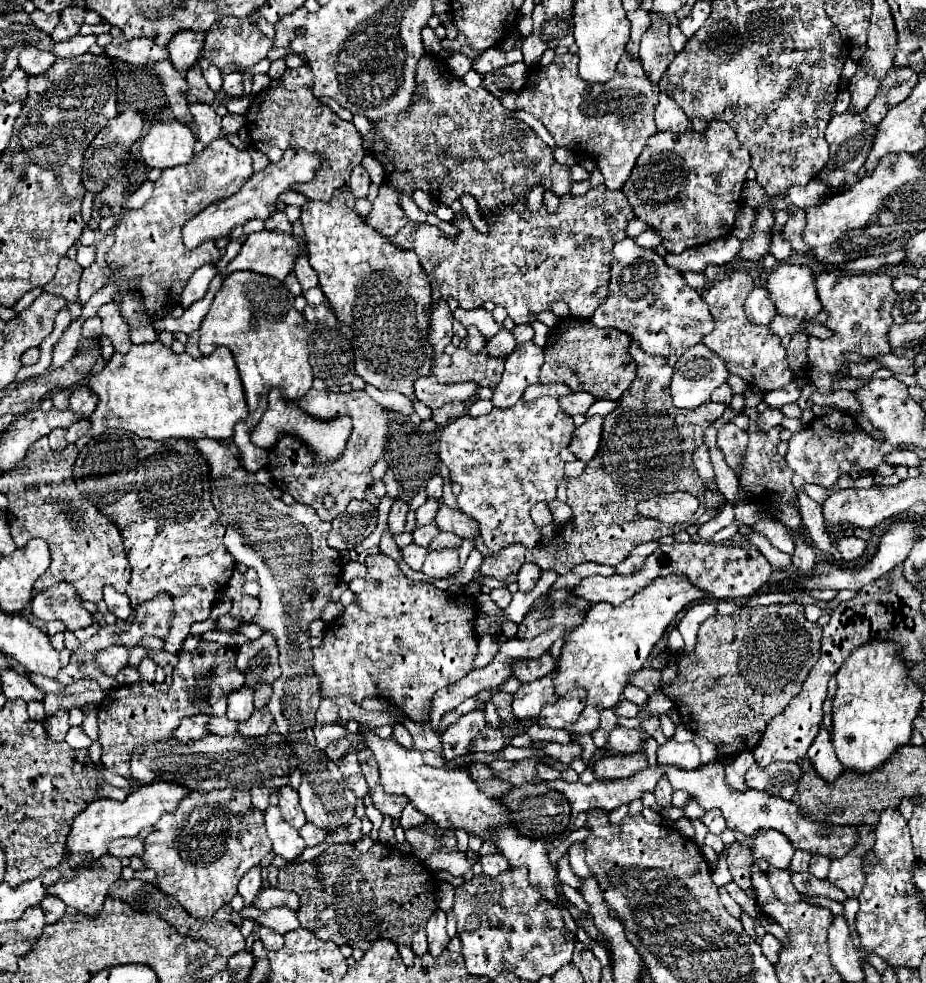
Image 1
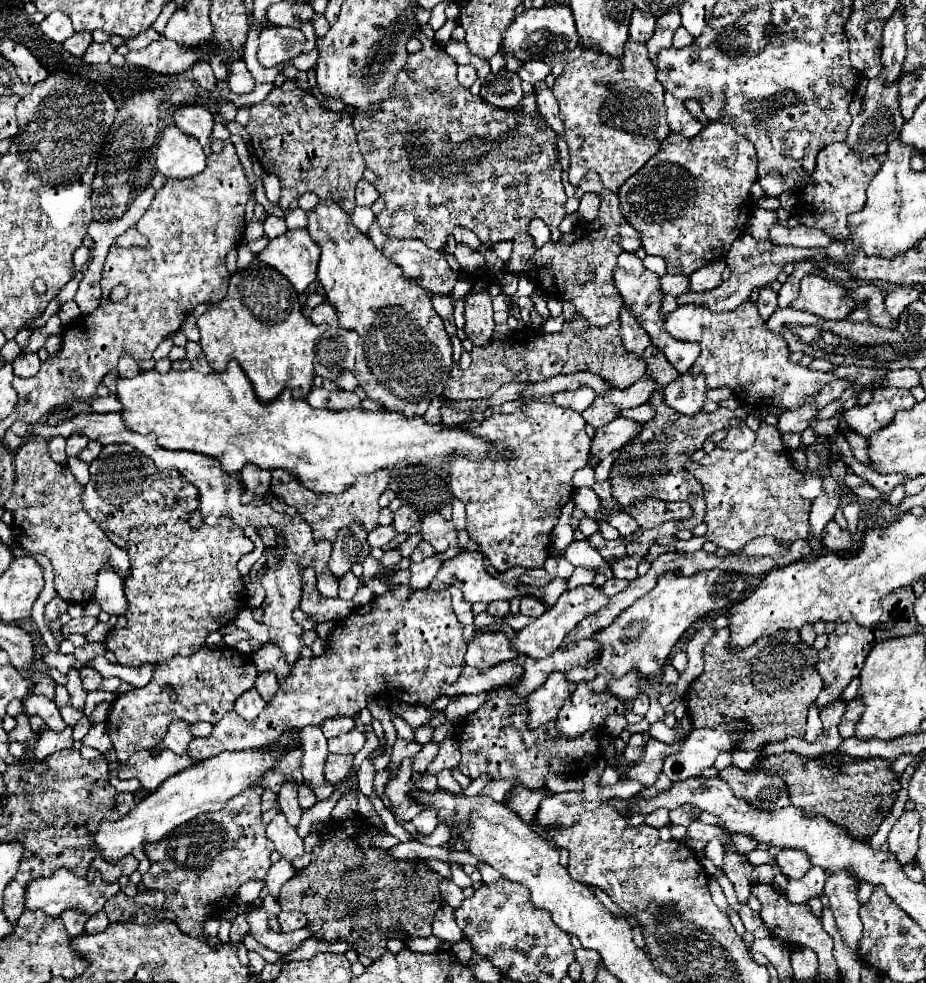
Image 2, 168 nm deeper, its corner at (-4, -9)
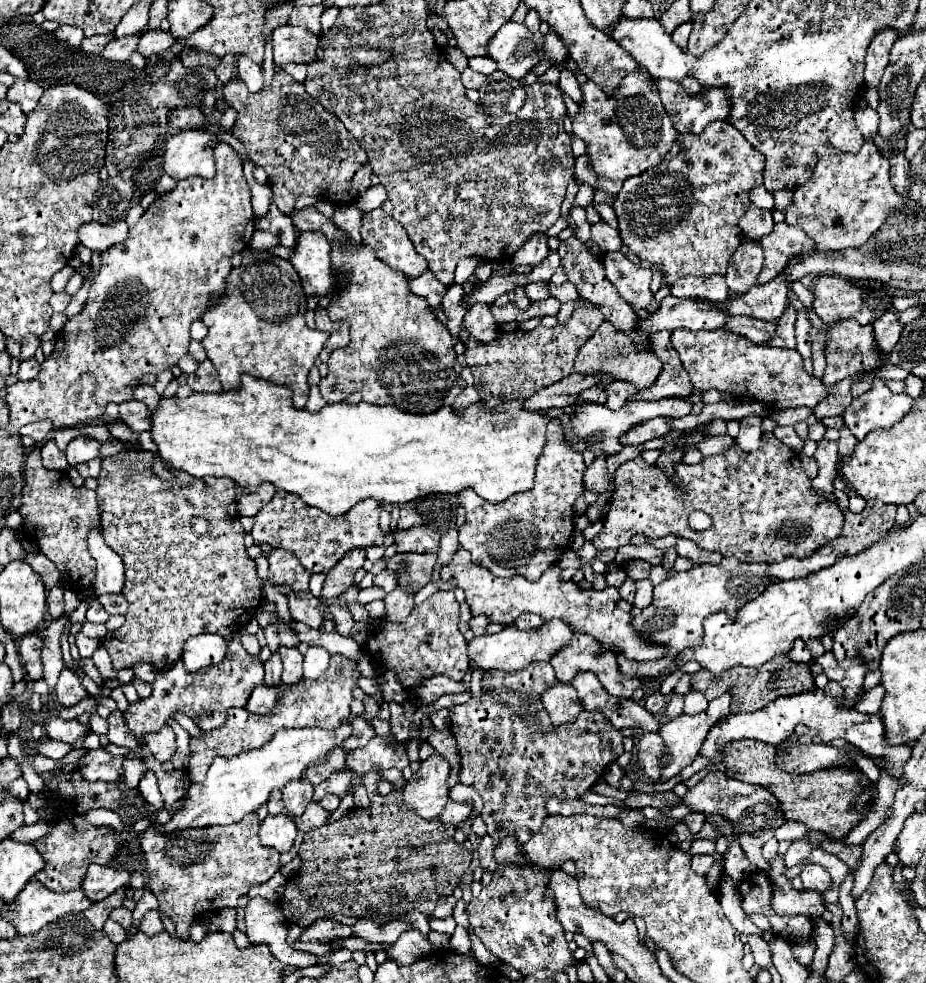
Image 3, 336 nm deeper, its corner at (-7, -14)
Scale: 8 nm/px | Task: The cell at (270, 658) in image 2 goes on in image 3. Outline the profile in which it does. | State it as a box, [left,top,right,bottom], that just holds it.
[277,646,303,684]

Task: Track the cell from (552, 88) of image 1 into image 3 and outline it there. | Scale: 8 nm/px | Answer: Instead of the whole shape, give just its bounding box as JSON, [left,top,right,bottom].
[573,66,677,194]

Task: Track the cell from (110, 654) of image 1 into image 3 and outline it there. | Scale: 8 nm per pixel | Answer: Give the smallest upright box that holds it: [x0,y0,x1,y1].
[55,666,87,706]

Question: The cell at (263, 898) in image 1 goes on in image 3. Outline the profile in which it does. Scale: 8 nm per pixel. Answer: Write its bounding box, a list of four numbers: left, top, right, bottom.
[299,918,351,942]

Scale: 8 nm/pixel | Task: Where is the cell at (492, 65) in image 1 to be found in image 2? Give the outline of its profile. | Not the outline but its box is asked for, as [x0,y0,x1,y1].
[518,61,550,85]

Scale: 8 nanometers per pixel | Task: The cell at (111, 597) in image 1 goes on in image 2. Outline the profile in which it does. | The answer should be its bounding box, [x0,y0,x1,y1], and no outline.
[94,563,126,615]

